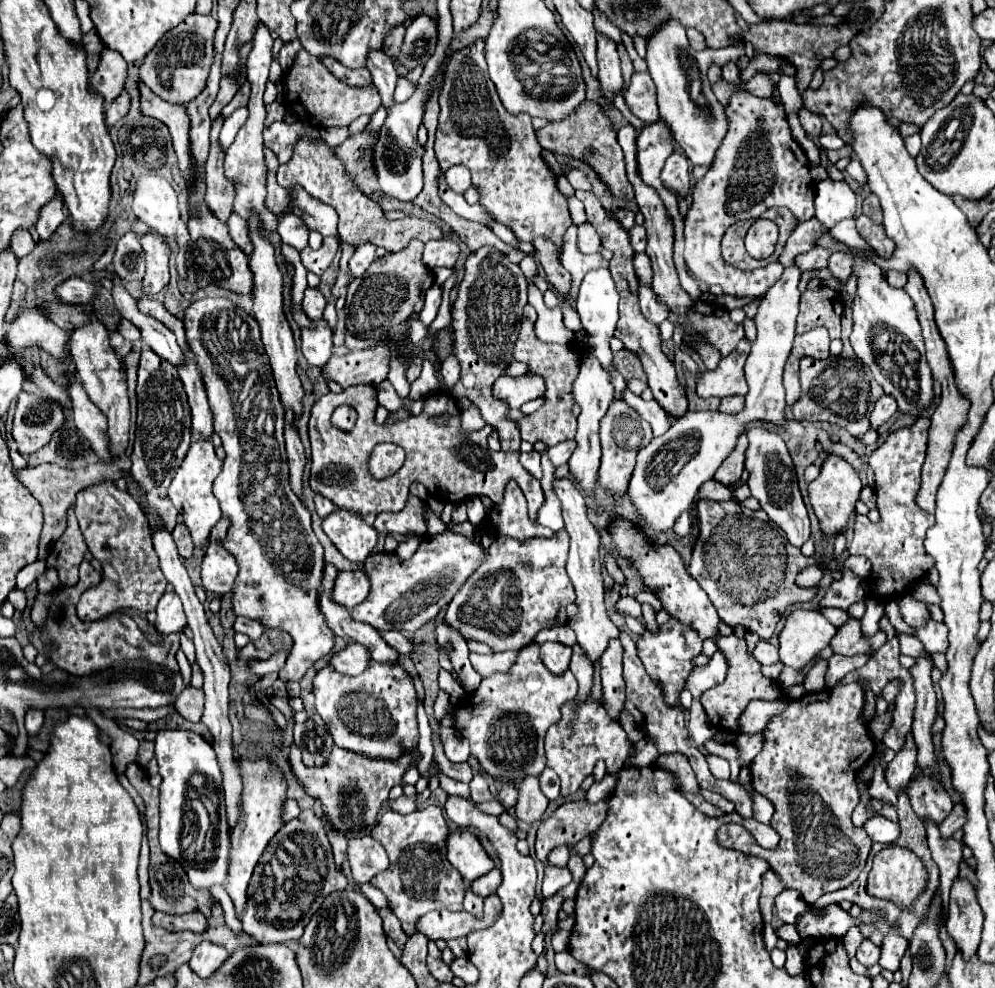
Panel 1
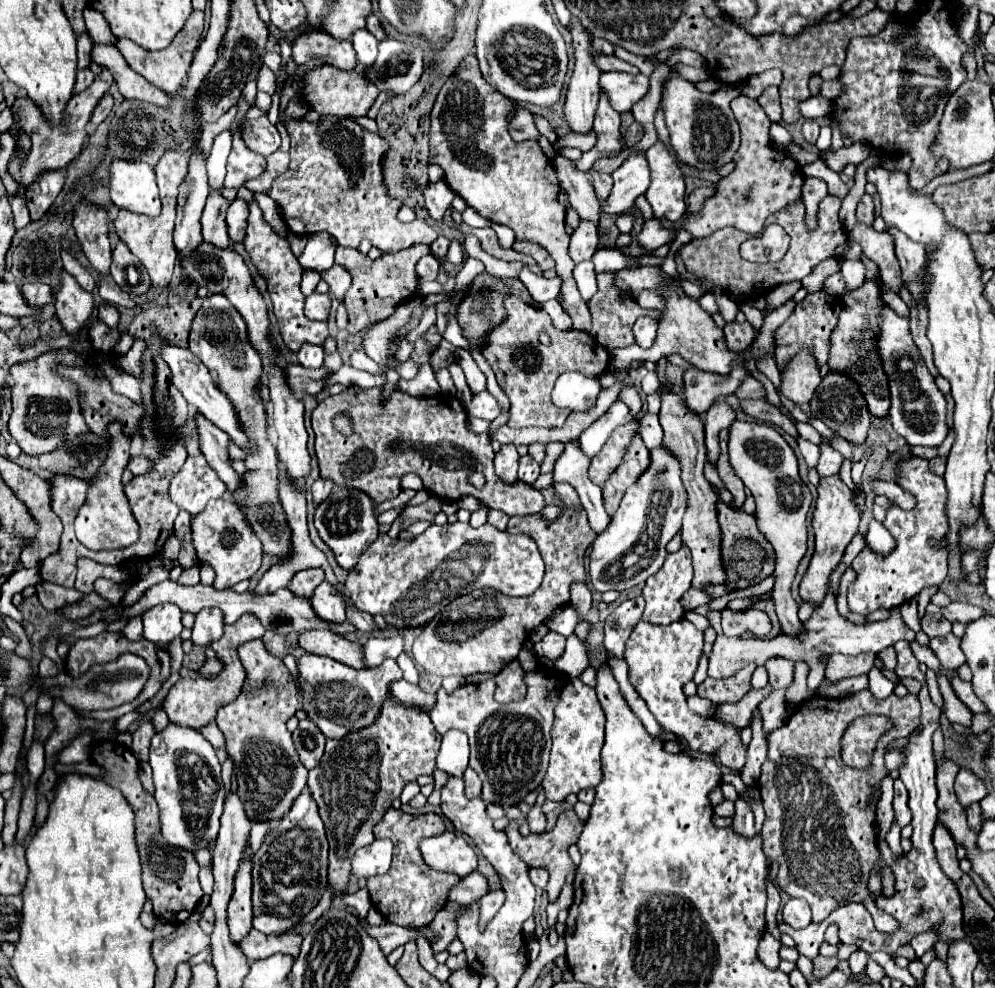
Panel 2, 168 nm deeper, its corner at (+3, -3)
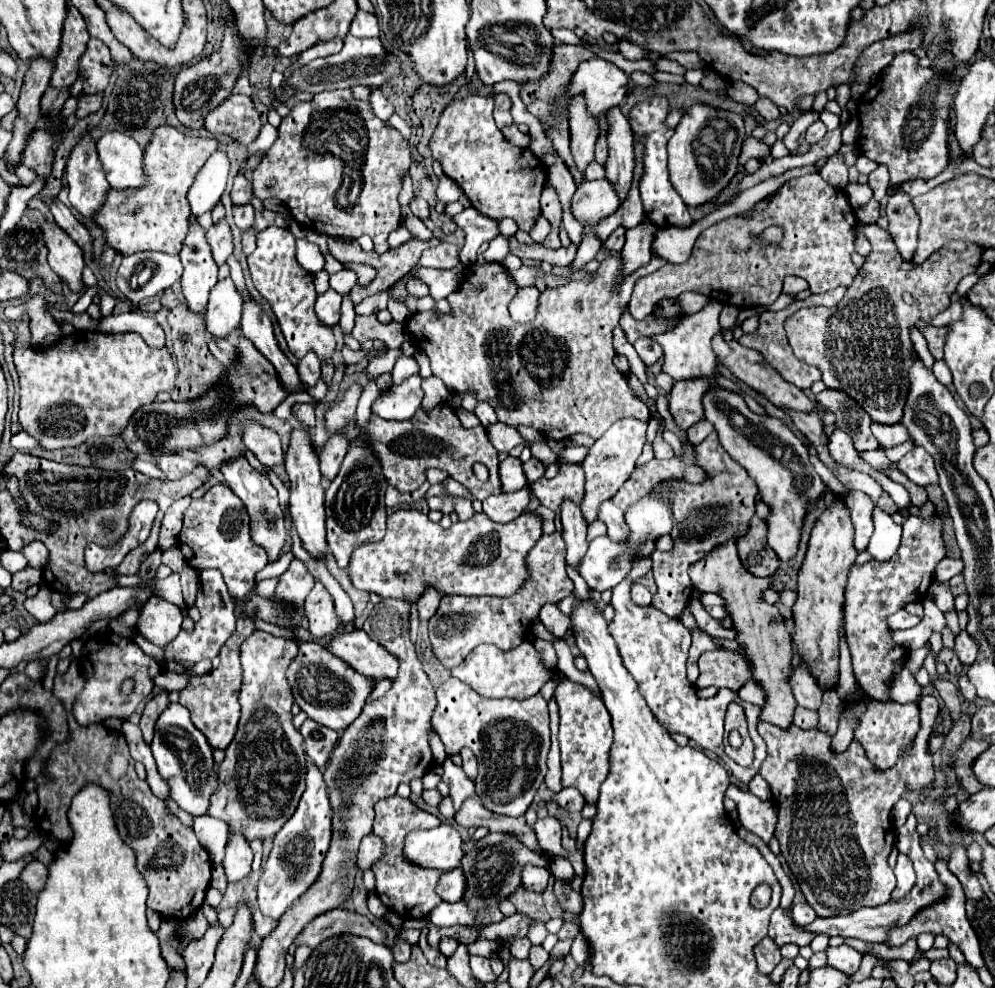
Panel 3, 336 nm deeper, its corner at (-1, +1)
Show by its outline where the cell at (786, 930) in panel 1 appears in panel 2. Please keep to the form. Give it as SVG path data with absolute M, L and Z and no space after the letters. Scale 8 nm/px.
M764 934L764 938L760 940L760 946L758 946L758 958L772 970L778 968L778 962L780 962L780 956L778 956L778 950L780 950L780 940L778 938L772 938L770 934Z

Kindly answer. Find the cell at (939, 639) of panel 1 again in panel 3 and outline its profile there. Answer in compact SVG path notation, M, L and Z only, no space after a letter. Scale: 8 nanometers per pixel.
M962 630L960 636L956 638L954 652L956 652L956 656L960 658L962 664L970 666L976 660L976 656L978 656L978 644L976 644L976 640L966 630Z

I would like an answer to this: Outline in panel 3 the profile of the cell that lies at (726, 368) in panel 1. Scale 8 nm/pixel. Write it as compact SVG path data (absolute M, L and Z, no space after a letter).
M706 378L680 380L674 384L668 396L668 410L678 428L688 430L692 424L704 418L704 408L700 404L700 398L708 390L708 386L710 386L710 380Z

